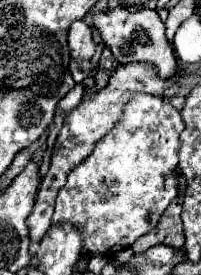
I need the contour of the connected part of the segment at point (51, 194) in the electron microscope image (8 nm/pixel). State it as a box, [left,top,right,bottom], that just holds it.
[26,64,176,242]

